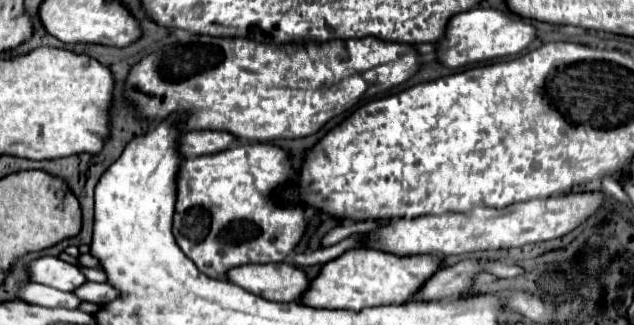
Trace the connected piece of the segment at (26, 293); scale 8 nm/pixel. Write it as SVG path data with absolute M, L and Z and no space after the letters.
M25 283L17 291L17 299L23 299L33 305L43 305L43 307L65 307L65 309L77 309L81 301L73 293L65 291L55 291L51 287L43 287L37 283Z

